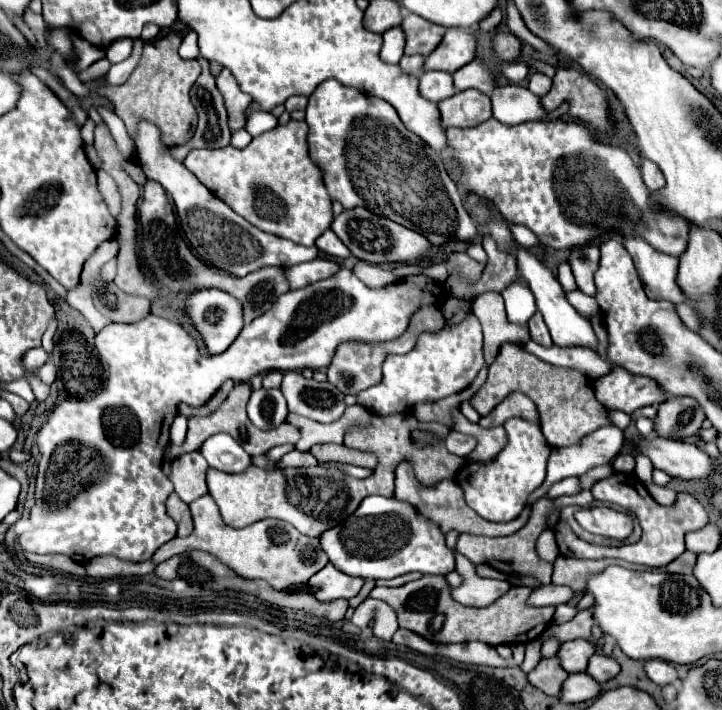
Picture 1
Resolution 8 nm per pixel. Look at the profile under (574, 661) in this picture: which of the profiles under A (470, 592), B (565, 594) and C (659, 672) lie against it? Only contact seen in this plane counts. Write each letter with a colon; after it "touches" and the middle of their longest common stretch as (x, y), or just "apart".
A: apart
B: apart
C: apart

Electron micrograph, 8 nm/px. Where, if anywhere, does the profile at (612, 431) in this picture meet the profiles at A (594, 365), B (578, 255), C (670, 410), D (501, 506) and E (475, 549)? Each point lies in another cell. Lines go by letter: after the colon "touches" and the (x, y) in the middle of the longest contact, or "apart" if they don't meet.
A: apart
B: apart
C: apart
D: touches (544, 478)
E: touches (537, 499)

